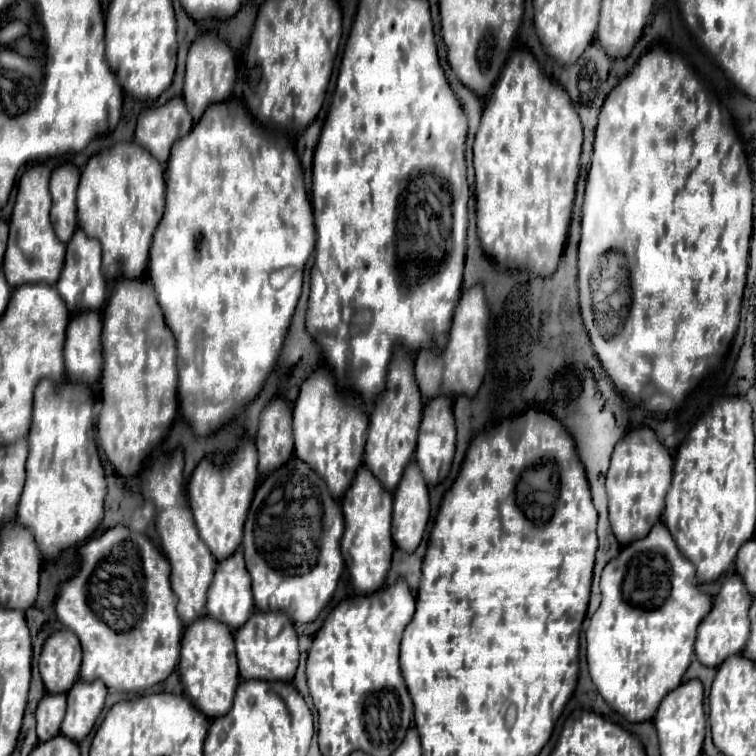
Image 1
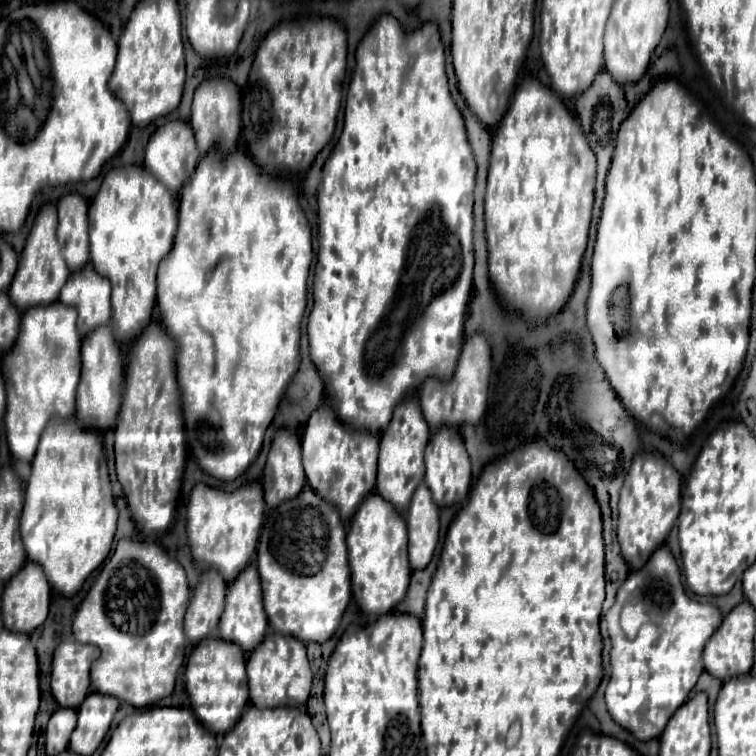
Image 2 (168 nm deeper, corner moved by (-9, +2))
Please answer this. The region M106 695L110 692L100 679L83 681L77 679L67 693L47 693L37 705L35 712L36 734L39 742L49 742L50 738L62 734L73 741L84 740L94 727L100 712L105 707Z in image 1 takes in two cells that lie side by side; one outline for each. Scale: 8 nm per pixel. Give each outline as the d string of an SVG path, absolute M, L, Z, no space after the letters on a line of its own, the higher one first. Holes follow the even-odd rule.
M78 678L66 695L67 709L60 734L80 742L91 732L108 701L106 695L109 696L110 692L100 679L83 681Z
M47 693L37 705L35 712L36 734L39 742L49 742L50 738L59 735L61 723L67 709L65 693Z

